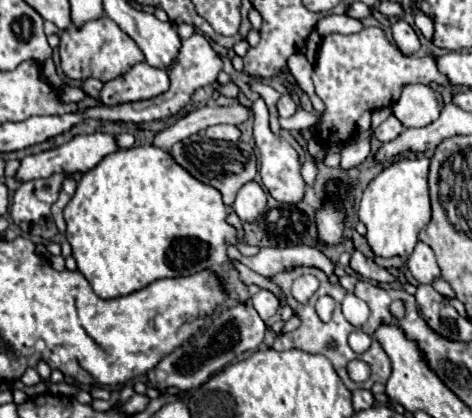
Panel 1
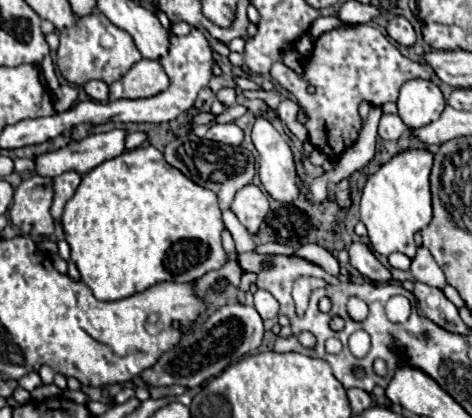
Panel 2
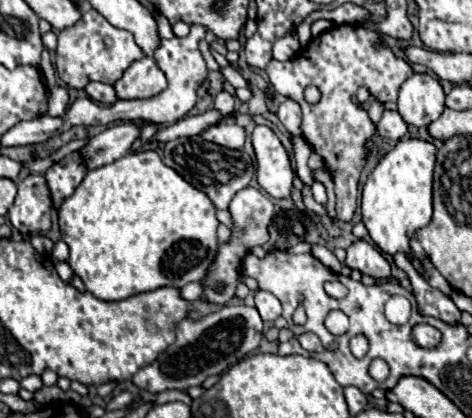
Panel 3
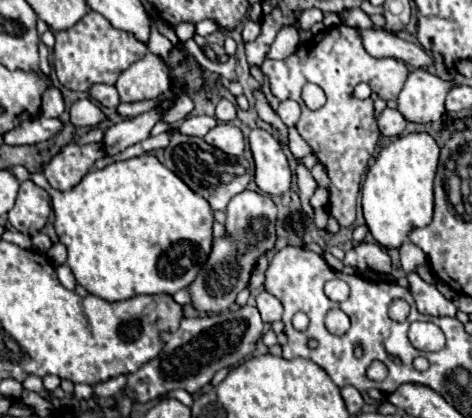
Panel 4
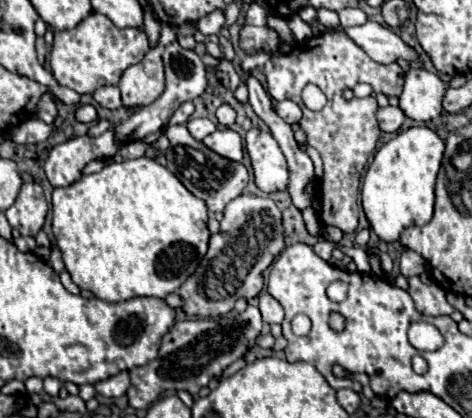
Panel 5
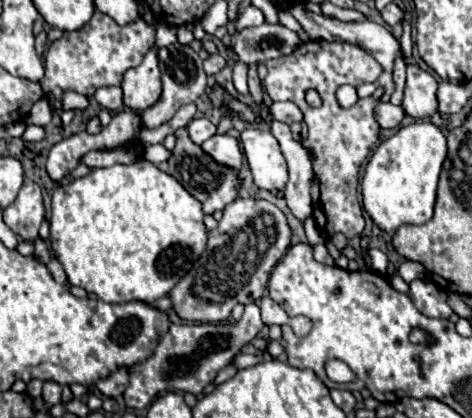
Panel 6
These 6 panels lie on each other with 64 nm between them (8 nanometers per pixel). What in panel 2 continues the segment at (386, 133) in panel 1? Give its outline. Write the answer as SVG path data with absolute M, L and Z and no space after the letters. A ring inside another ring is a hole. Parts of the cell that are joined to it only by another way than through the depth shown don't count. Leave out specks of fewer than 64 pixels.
M388 114L380 118L380 126L378 126L378 136L382 140L398 140L404 132L408 132L406 124L400 120L398 114Z

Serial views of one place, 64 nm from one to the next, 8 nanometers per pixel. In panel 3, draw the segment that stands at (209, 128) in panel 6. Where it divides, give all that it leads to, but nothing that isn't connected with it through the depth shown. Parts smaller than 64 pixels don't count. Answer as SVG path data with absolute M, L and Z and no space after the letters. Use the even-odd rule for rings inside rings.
M216 108L208 110L200 116L186 116L186 118L178 120L176 124L162 129L149 142L160 141L166 143L174 140L174 138L180 138L180 136L196 136L202 130L206 130L208 126L216 124L218 120L220 120L220 112Z

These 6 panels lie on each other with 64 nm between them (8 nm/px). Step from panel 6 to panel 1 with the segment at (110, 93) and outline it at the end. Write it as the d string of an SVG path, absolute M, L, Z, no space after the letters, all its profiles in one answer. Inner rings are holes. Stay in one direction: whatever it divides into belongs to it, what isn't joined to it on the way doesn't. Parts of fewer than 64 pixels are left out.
M88 78L88 80L84 80L84 82L80 84L80 88L82 88L88 96L96 98L96 96L100 94L100 90L102 90L102 82L96 80L96 78Z

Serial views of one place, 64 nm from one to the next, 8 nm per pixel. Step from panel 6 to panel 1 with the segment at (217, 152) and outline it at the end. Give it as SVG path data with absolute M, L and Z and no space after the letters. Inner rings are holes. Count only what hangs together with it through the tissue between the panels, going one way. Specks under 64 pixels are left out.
M216 124L216 126L206 128L206 136L212 138L212 140L236 142L240 138L240 130L236 126L232 126L232 124Z

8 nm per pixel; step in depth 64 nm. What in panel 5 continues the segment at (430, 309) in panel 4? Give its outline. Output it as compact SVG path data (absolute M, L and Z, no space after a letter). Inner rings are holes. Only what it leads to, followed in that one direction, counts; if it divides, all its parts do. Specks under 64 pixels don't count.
M418 276L408 278L410 296L416 304L416 310L424 316L442 316L452 314L454 308L448 304L444 290L438 284L424 284Z

